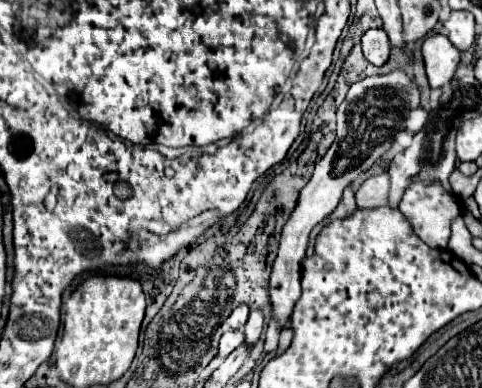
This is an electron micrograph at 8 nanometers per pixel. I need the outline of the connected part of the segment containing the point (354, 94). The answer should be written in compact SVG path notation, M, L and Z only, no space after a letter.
M393 70L387 76L363 78L351 86L347 98L337 110L337 138L327 154L315 164L313 176L301 190L297 206L281 232L279 254L273 264L269 286L273 318L277 320L279 328L285 328L291 318L293 306L301 296L301 260L305 258L311 230L337 208L345 186L349 186L359 174L363 174L377 158L381 158L391 148L395 134L405 130L407 114L417 106L419 90L403 70Z

